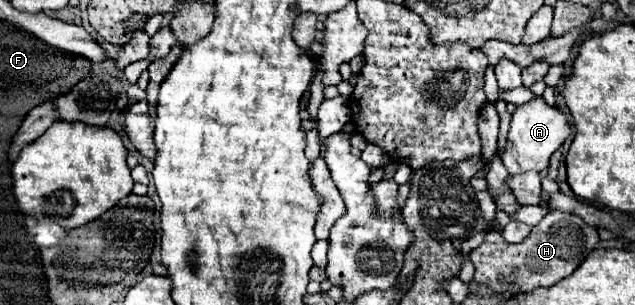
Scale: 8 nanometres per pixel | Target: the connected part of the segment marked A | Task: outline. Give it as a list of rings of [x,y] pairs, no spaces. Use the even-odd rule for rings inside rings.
[[[535,98],[515,110],[501,160],[511,176],[523,174],[529,170],[541,172],[549,166],[549,156],[557,148],[561,148],[561,144],[569,138],[569,134],[571,134],[571,126],[569,126],[567,118],[557,108],[547,106],[543,98]]]

